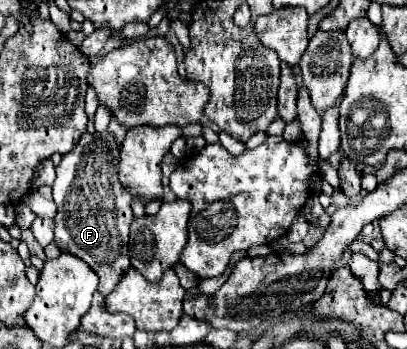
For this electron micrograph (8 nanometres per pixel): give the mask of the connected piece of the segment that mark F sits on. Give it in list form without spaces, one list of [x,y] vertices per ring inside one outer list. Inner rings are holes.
[[[86,133],[78,141],[76,149],[62,157],[56,167],[58,177],[52,185],[54,201],[58,205],[54,217],[54,243],[60,251],[76,255],[94,269],[100,277],[98,291],[102,295],[110,295],[130,269],[128,227],[134,215],[130,209],[132,197],[118,181],[118,155],[120,149],[110,133]],[[90,177],[96,177],[96,185],[90,185]]]

